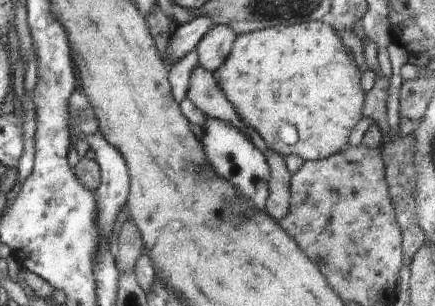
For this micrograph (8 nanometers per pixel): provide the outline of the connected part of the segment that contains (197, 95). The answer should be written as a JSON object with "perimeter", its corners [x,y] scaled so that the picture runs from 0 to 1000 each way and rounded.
{"perimeter":[[[462,216],[446,219],[430,317],[474,382],[533,405],[547,428],[566,428],[570,441],[570,415],[506,297],[487,235],[471,232]]]}

